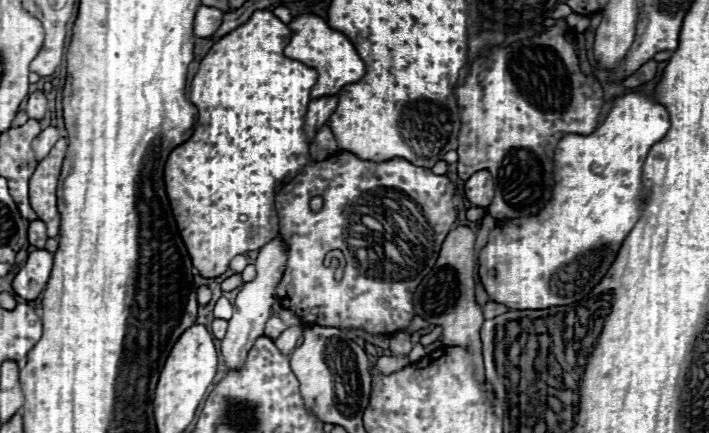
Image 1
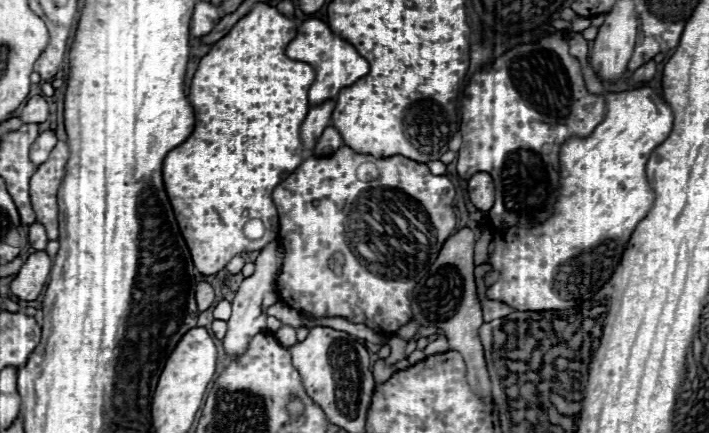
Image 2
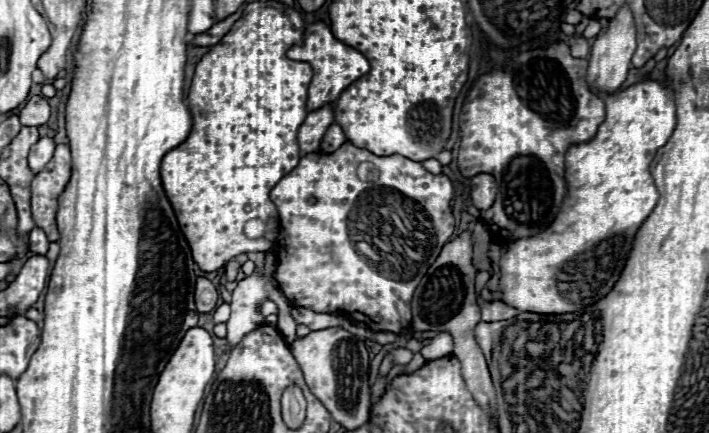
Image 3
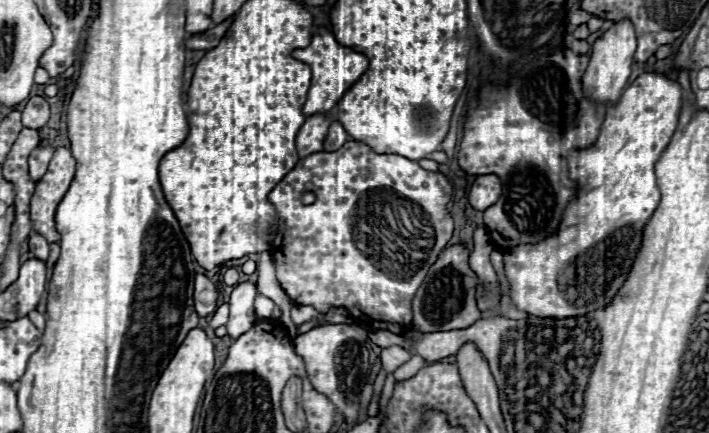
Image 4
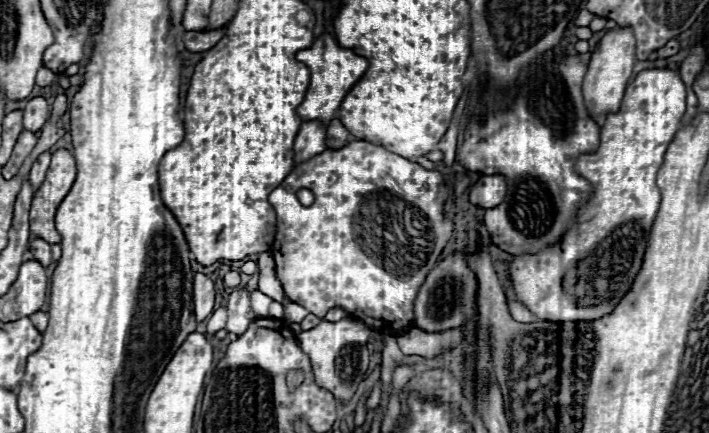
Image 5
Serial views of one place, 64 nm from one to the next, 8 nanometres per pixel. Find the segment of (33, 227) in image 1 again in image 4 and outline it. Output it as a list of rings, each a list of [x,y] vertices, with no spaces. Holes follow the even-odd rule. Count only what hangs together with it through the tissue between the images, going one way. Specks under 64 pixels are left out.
[[[32,232],[32,234],[30,234],[30,252],[32,252],[36,258],[46,260],[46,258],[48,258],[48,252],[50,252],[48,246],[50,246],[50,244],[46,242],[46,238],[44,238],[42,234],[38,234],[38,232]]]

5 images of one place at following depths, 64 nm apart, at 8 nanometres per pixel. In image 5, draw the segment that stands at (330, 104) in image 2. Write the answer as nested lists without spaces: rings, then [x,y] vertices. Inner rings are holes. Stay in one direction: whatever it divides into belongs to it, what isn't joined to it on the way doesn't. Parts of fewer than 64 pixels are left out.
[[[302,122],[298,136],[294,140],[294,152],[296,152],[294,162],[296,164],[306,162],[314,154],[324,152],[326,150],[324,138],[326,138],[326,124],[322,124],[322,122]]]

